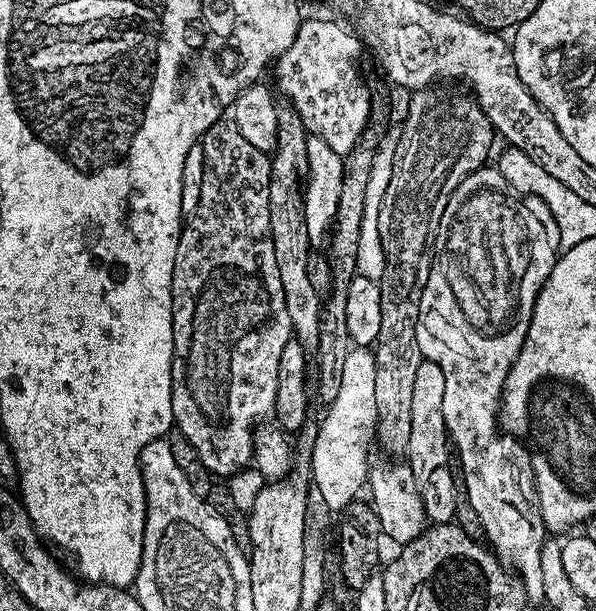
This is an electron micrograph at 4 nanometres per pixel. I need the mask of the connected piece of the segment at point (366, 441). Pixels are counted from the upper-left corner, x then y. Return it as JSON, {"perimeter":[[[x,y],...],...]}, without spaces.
{"perimeter":[[[352,349],[346,357],[343,368],[342,389],[332,403],[327,404],[324,420],[319,420],[316,429],[316,440],[312,446],[312,465],[310,468],[311,482],[317,483],[323,494],[329,512],[339,513],[346,509],[346,505],[357,502],[356,495],[365,490],[368,482],[370,462],[368,463],[368,446],[374,443],[376,436],[376,418],[378,409],[374,401],[374,369],[376,356],[368,349]]]}

